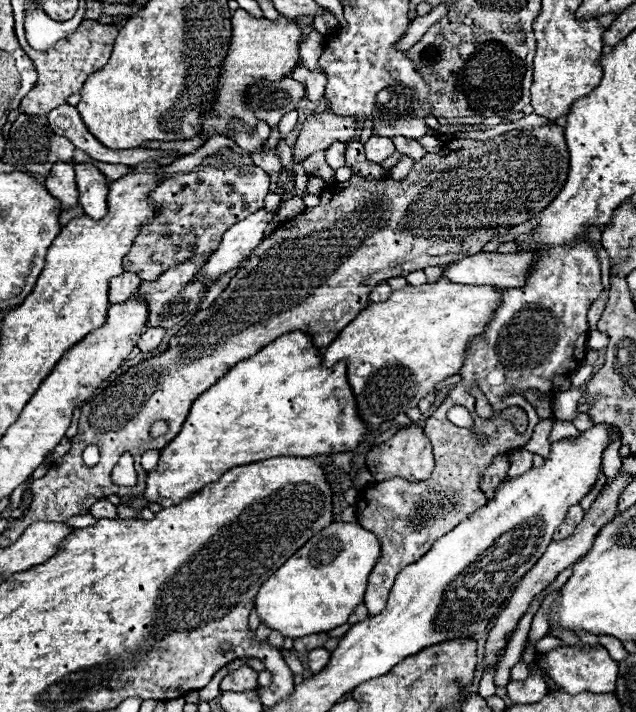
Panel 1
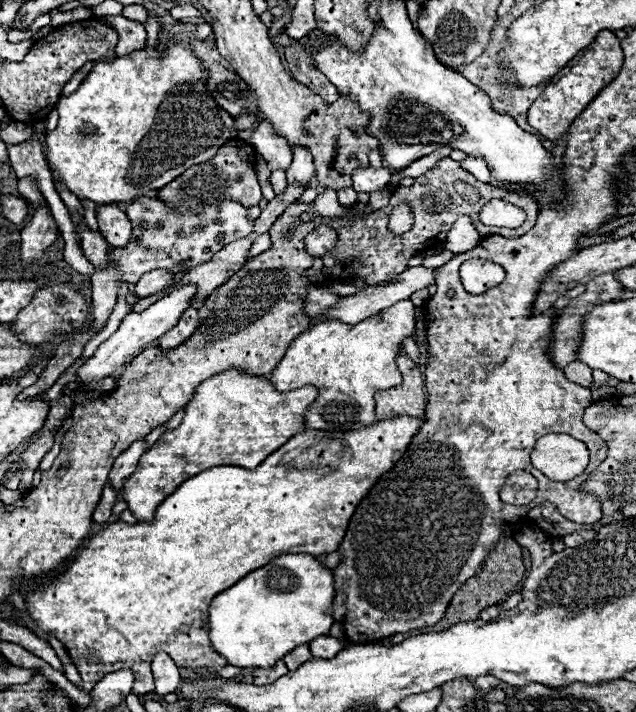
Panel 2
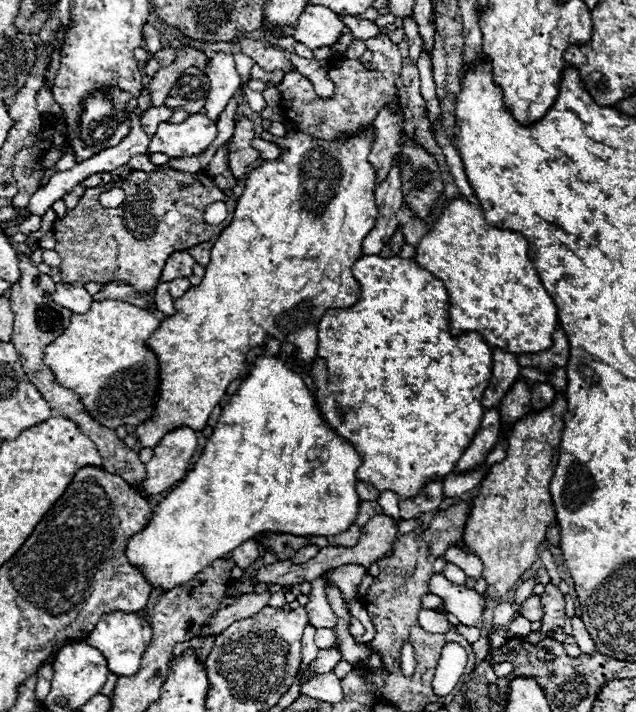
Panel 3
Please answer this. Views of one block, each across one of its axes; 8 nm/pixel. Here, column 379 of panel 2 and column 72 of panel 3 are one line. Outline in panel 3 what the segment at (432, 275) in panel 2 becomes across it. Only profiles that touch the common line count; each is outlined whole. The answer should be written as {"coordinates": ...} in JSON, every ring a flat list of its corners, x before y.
{"coordinates":[[66,282,56,284,56,292,52,292,52,300,62,308,72,310,74,314,86,314,92,304,92,296,86,292,82,284,66,284]]}

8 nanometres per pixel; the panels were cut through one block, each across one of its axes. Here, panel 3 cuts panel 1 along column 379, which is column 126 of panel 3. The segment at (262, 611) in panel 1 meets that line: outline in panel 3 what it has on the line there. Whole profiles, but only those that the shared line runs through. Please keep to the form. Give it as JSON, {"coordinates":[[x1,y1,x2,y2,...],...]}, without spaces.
{"coordinates":[[266,340,266,354,262,358,258,358,250,370,250,376,242,382,238,394,230,400,230,404,222,410,222,416,210,436,210,440,206,442,206,448,200,456,200,460,194,464,194,470,190,470,184,480,180,480,176,484,176,488,170,490,170,494,154,508,150,522,144,526,142,532,134,534,128,542,126,542,126,558,142,570,142,576,148,580,148,584,152,588,158,588,162,592,168,592,176,586,182,586,190,580,196,578,198,572,202,572,206,566,210,566,214,560,218,558,226,558,234,548,238,548,242,542,256,538,260,532,276,532,276,534,292,534,292,536,336,536,346,532,358,516,360,510,360,498,356,494,356,468,360,466,360,456,358,452,340,436,336,436,336,432,322,420,318,408,314,406,314,398,308,392,308,388,304,386,302,378,298,374,292,372,292,346,290,344,280,344,278,340]]}

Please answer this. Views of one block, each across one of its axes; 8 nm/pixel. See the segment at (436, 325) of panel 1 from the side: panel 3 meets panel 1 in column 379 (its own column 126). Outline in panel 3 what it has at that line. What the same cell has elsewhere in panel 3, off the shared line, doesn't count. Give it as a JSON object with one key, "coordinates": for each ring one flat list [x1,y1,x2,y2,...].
{"coordinates":[[120,300,94,302,84,316,72,314,70,326,60,338,44,348,44,364,52,370,54,380,64,388,74,390,82,398,82,406,98,424,116,430,118,426,136,426,144,422,154,410,158,390,158,360,146,346,146,340,160,326,160,320,138,306]]}

